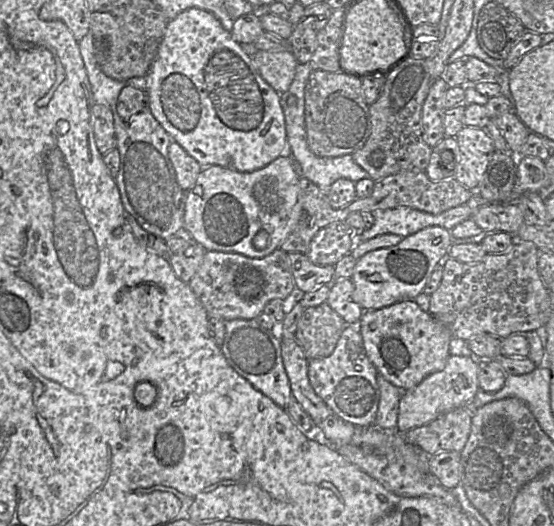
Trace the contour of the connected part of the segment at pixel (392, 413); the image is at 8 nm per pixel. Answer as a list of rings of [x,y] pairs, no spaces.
[[[377,374],[377,384],[380,399],[374,425],[385,430],[395,430],[397,428],[399,402],[403,391],[380,374]]]

